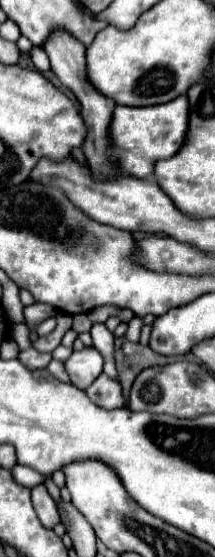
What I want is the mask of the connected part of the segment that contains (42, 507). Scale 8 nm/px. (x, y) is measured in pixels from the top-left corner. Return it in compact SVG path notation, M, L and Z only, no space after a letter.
M43 484L33 486L31 496L33 496L35 512L37 512L37 516L39 516L39 520L41 520L41 524L43 524L45 528L53 528L55 524L61 522L59 512L57 512L57 506L55 506L53 498L49 496L49 492L47 492L47 488L45 488Z

